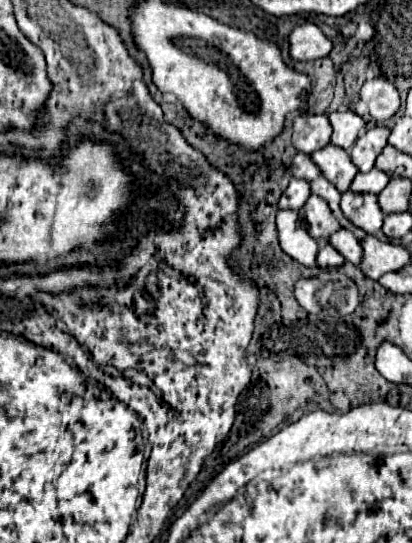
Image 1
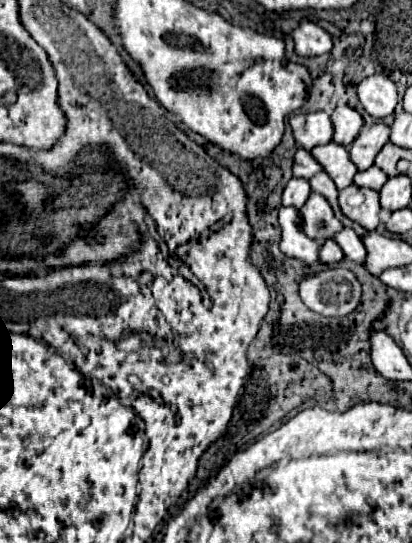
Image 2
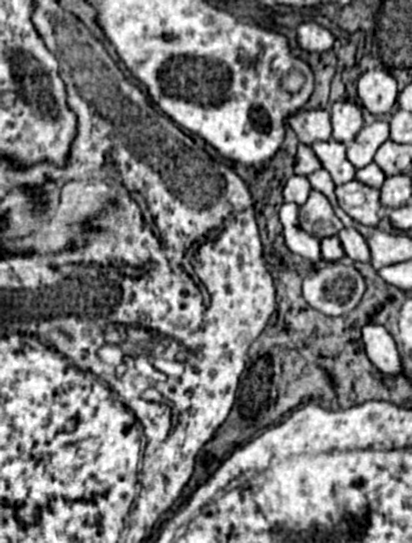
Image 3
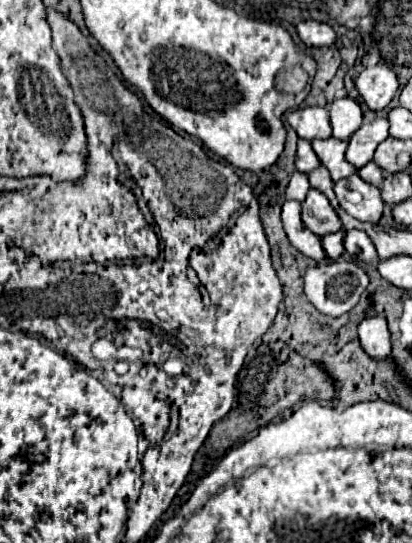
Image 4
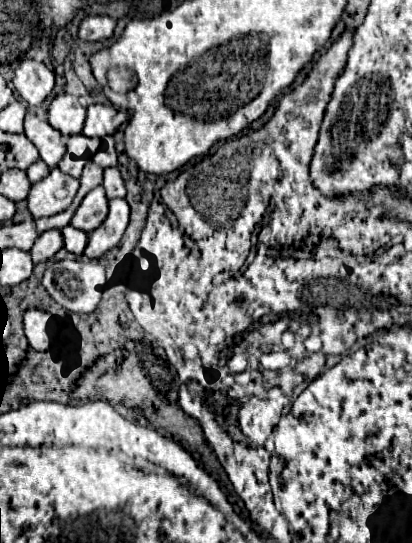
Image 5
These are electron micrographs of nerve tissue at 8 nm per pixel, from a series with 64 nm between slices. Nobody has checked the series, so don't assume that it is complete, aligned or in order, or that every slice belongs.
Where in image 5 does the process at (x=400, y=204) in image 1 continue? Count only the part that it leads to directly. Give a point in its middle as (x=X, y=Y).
(x=12, y=184)

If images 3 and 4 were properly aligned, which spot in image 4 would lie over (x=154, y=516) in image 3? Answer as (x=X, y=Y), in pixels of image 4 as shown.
(x=154, y=516)

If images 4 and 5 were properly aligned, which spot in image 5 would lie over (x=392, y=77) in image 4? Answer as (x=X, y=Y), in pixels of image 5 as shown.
(x=19, y=77)

